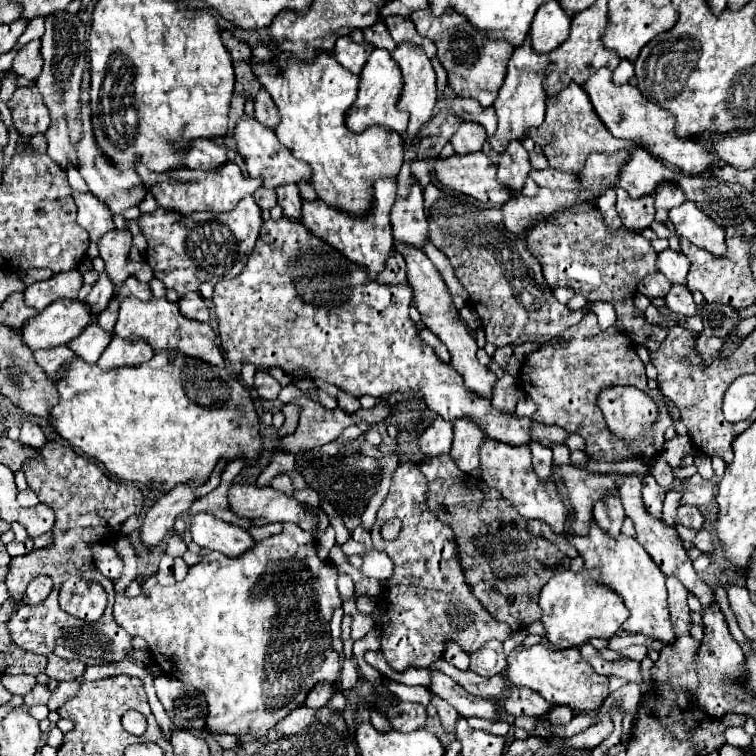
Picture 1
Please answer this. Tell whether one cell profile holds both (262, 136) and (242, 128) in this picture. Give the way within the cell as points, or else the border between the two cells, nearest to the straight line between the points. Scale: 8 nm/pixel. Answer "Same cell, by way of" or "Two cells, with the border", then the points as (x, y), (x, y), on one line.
Same cell, by way of (250, 140)

